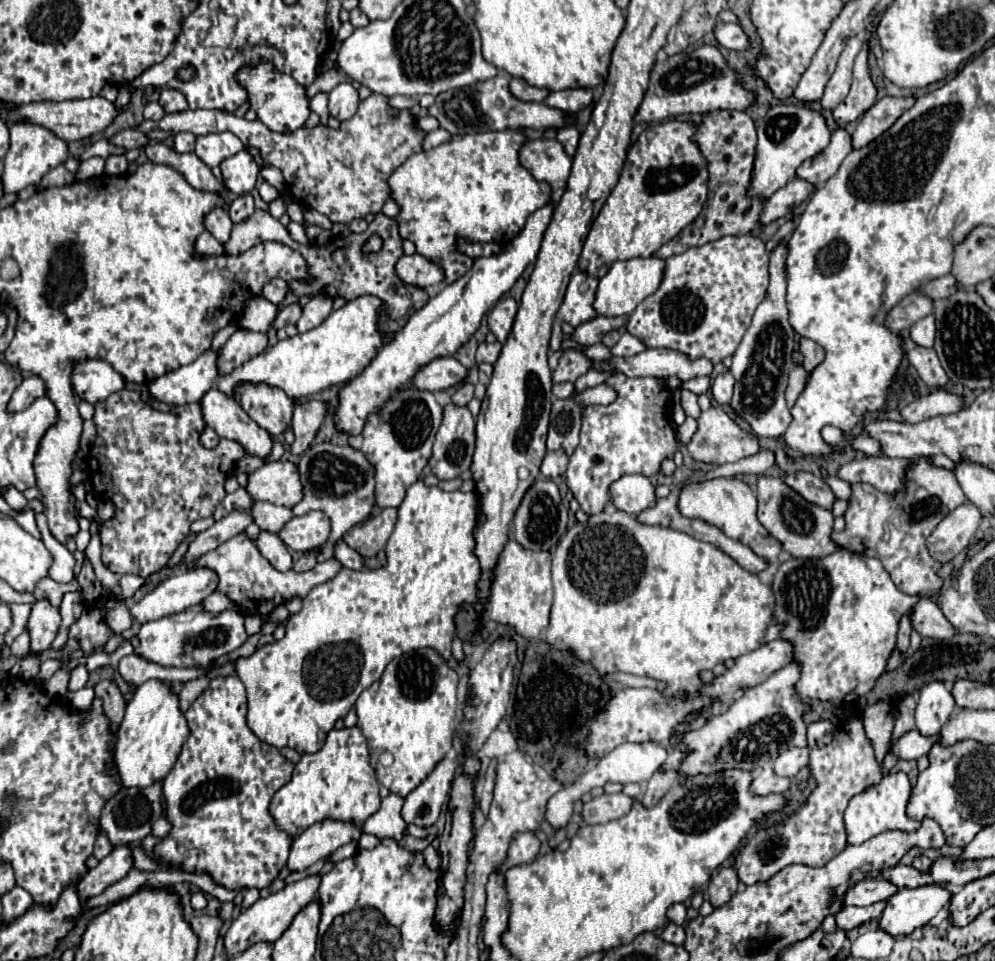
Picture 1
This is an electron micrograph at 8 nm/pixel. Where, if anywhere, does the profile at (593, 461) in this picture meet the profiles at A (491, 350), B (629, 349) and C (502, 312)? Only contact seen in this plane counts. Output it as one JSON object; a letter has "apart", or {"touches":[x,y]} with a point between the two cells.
{"A":"apart","B":"apart","C":"apart"}

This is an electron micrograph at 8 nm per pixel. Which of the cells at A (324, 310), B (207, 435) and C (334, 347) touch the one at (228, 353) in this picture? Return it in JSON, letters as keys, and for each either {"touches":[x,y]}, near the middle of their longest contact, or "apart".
{"A":"apart","B":"apart","C":{"touches":[243,363]}}

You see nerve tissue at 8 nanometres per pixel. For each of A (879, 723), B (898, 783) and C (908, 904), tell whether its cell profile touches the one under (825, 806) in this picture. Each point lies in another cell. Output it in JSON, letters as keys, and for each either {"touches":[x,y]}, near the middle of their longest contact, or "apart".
{"A":{"touches":[871,743]},"B":{"touches":[851,799]},"C":"apart"}

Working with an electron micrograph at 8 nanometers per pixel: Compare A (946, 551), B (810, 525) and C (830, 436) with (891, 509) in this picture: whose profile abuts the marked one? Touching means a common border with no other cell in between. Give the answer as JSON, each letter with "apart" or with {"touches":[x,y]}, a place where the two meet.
{"A":{"touches":[934,528]},"B":{"touches":[833,541]},"C":"apart"}

